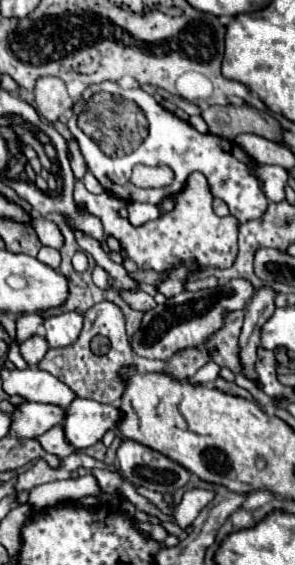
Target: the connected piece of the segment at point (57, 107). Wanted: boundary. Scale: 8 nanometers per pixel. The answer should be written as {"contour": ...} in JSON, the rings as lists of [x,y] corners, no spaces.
{"contour":[[[39,77],[33,93],[35,93],[37,111],[51,123],[57,121],[73,107],[73,101],[67,95],[65,83],[59,81],[59,77]]]}

